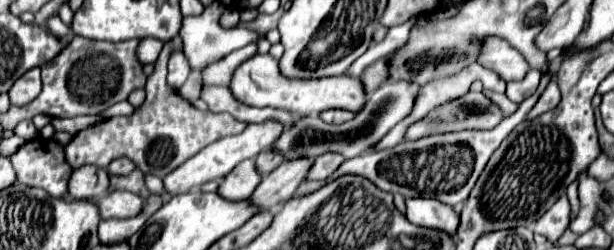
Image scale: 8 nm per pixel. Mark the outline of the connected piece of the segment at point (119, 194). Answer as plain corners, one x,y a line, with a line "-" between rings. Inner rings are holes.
112,191
96,199
102,219
130,219
136,217
144,207
144,197
130,191

